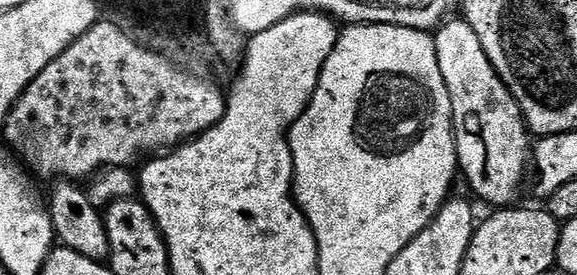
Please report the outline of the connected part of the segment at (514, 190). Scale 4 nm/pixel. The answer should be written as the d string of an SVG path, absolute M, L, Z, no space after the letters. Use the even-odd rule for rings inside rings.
M455 17L444 21L434 31L433 37L437 64L441 64L441 76L445 76L449 88L451 127L455 133L461 178L491 208L507 208L518 196L523 177L526 174L528 177L529 163L533 158L533 138L517 100L499 78L489 56L485 56L481 40L477 40L466 20Z

